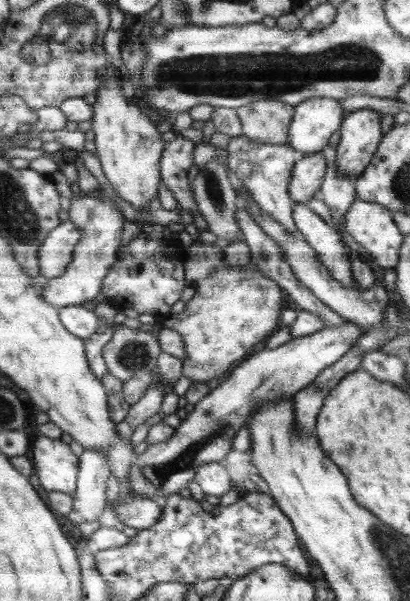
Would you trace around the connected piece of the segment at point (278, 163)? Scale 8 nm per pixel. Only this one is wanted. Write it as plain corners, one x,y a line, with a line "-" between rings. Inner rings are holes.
242,134
231,136
227,151
228,167
243,181
244,188
249,190
260,208
276,218
288,232
299,233
292,218
294,202
288,197
288,187
295,163
302,159
303,154
286,144
263,144

